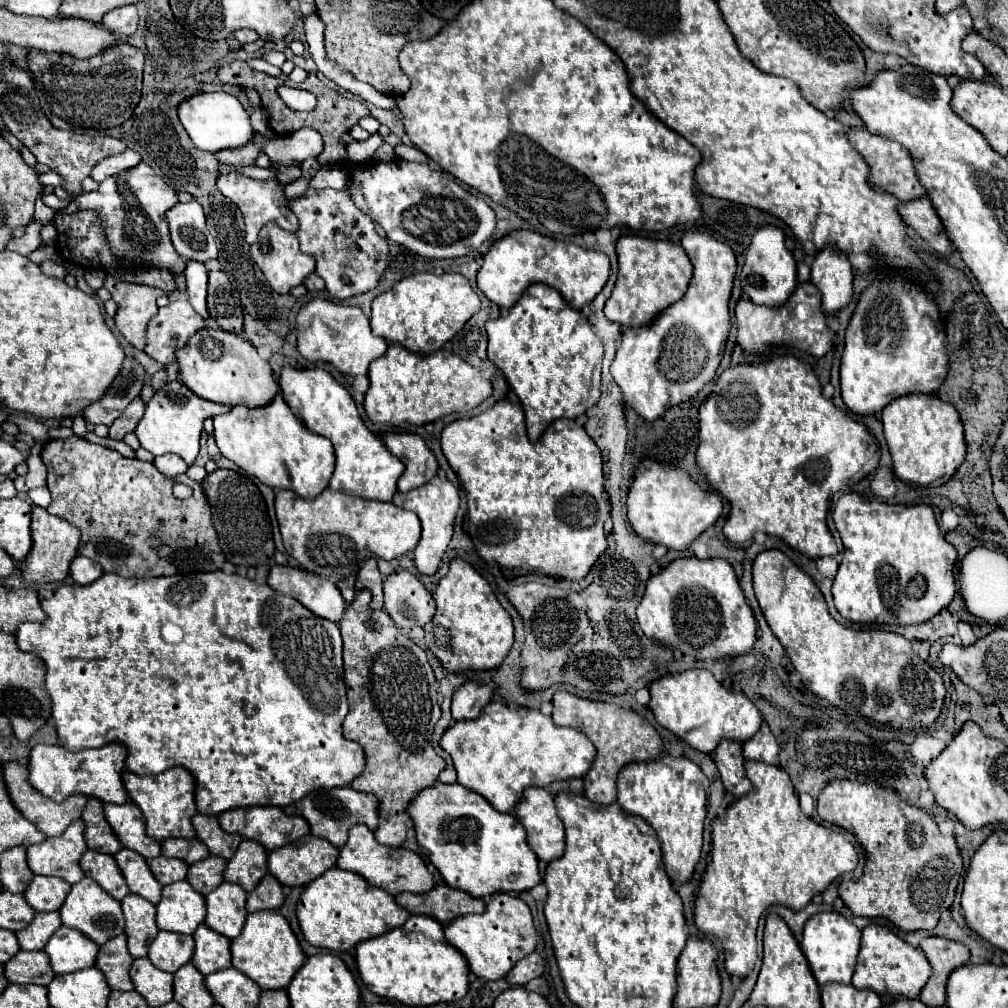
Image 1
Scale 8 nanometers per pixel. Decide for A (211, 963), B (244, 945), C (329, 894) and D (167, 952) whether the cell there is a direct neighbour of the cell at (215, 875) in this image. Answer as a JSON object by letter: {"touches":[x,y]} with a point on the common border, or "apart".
{"A":"apart","B":"apart","C":"apart","D":"apart"}

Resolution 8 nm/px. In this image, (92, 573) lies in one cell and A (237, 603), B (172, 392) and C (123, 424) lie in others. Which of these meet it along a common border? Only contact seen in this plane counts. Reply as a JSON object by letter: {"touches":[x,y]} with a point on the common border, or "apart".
{"A":{"touches":[91,582]},"B":"apart","C":"apart"}

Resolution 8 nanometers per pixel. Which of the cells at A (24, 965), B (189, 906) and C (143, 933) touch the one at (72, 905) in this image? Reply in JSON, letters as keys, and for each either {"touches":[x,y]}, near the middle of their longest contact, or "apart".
{"A":"apart","B":"apart","C":{"touches":[123,916]}}

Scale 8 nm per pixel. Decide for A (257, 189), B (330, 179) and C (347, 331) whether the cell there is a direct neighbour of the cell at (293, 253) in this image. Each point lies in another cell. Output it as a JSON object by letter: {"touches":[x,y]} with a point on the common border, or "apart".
{"A":{"touches":[270,223]},"B":"apart","C":"apart"}

